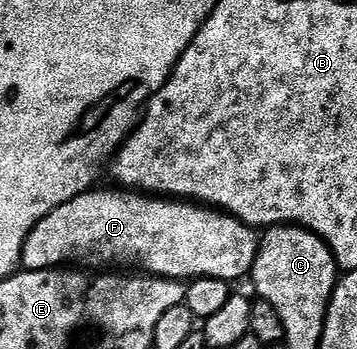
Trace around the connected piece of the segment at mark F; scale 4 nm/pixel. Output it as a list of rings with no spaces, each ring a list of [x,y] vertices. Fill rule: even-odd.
[[[94,187],[87,193],[81,193],[75,199],[63,203],[63,207],[55,207],[38,223],[27,235],[21,252],[21,265],[26,270],[30,269],[55,269],[58,267],[84,267],[89,271],[109,271],[112,265],[118,265],[121,271],[140,271],[145,275],[154,277],[167,277],[170,279],[196,279],[198,277],[210,277],[211,279],[223,279],[230,283],[236,283],[240,277],[248,278],[257,258],[257,246],[259,237],[250,226],[230,217],[228,213],[222,213],[212,207],[206,207],[200,203],[194,203],[188,199],[170,199],[160,195],[146,195],[140,191],[130,191],[124,187],[112,187],[113,189],[101,189]]]

